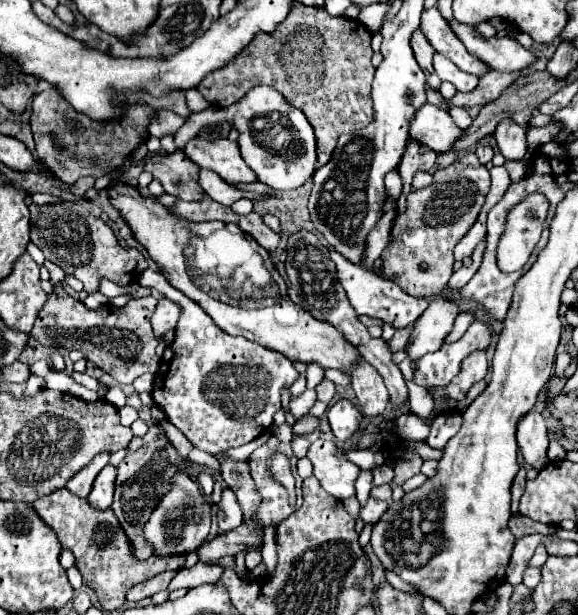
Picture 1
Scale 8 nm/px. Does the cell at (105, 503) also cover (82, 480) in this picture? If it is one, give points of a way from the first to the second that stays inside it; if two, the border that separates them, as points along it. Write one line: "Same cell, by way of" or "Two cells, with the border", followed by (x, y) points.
Two cells, with the border (87, 498), (97, 475), (103, 470), (103, 467), (109, 464)

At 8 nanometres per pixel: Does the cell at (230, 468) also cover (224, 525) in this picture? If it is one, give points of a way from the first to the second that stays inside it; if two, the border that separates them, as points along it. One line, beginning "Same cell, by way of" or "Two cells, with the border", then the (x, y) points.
Two cells, with the border (227, 488), (231, 489), (232, 492), (235, 492), (236, 498), (238, 499), (239, 505), (241, 506), (244, 515), (244, 522)

